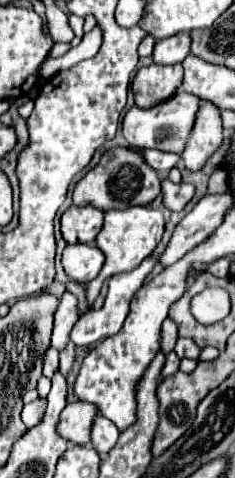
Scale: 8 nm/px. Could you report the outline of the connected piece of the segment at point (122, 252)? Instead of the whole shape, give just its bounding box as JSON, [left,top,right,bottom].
[86,207,164,303]

